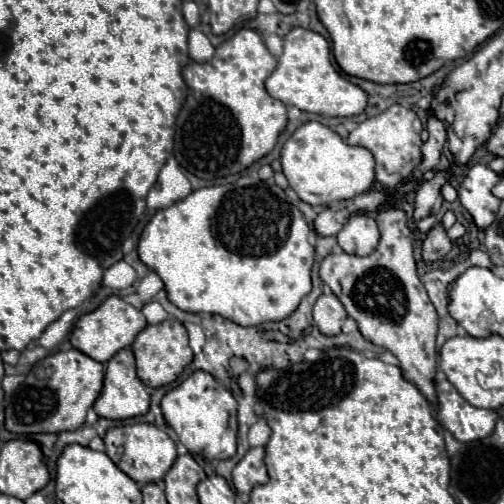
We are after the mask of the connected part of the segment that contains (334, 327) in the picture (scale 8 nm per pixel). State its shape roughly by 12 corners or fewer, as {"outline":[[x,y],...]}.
{"outline":[[323,294],[313,320],[325,336],[341,332],[347,312],[337,296]]}

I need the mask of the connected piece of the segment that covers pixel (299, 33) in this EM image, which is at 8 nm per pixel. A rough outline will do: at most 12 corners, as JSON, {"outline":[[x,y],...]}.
{"outline":[[293,28],[267,78],[287,106],[355,116],[367,92],[329,60],[329,42]]}

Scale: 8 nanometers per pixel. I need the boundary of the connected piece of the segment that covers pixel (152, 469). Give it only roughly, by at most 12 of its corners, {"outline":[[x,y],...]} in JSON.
{"outline":[[155,424],[105,434],[107,456],[135,482],[161,482],[177,458]]}

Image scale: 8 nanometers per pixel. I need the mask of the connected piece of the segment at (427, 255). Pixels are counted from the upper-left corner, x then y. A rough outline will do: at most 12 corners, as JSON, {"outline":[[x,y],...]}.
{"outline":[[437,222],[423,240],[423,260],[441,260],[451,248]]}

